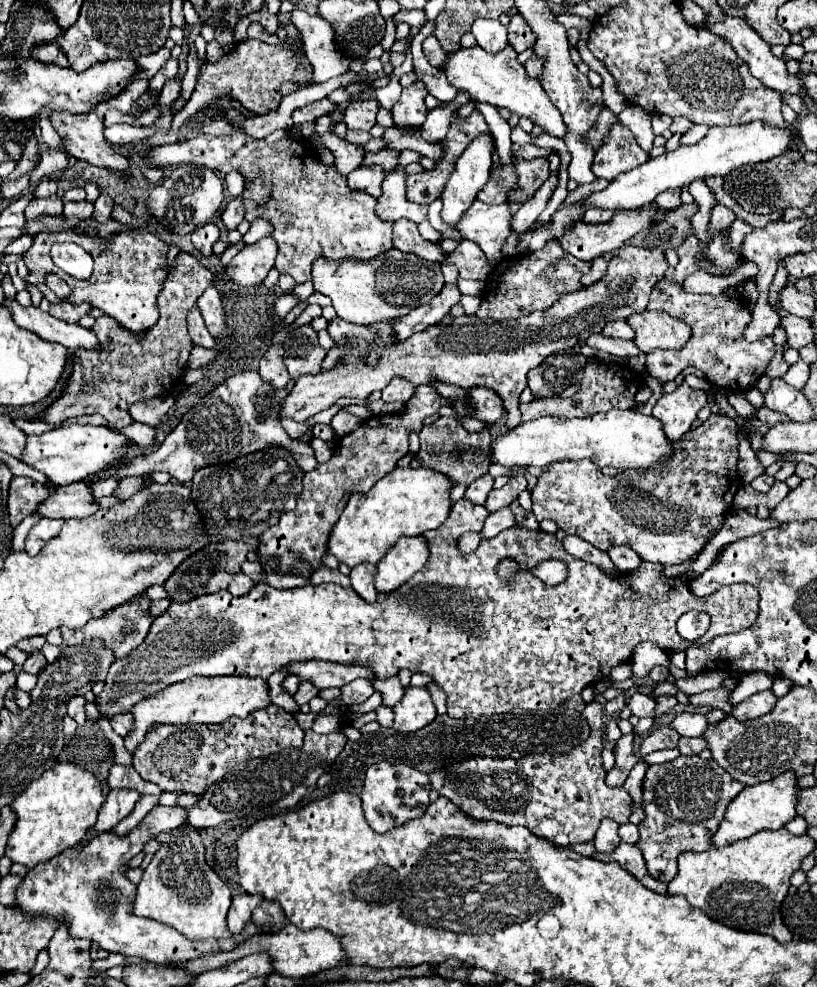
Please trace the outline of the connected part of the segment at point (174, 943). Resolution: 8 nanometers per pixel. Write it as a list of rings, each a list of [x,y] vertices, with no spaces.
[[[152,808],[138,828],[134,828],[126,838],[118,838],[112,832],[104,832],[92,838],[88,844],[62,852],[28,872],[20,888],[16,890],[16,906],[20,906],[28,916],[52,916],[56,920],[66,920],[70,936],[88,938],[108,952],[118,952],[124,956],[138,956],[154,964],[186,964],[204,954],[224,952],[242,944],[246,936],[262,932],[258,924],[250,922],[238,936],[226,940],[190,940],[168,924],[138,918],[132,914],[132,902],[136,896],[136,886],[126,880],[126,864],[134,858],[142,846],[160,832],[168,832],[176,826],[186,824],[184,808]]]

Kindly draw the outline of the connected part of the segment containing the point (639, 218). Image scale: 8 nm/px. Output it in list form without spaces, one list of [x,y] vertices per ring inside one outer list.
[[[656,202],[646,204],[640,212],[634,212],[634,210],[616,212],[614,220],[608,222],[608,226],[606,224],[594,224],[594,226],[590,226],[590,224],[584,224],[584,222],[578,220],[578,224],[574,224],[574,228],[570,228],[570,232],[566,232],[566,236],[560,236],[558,242],[560,242],[560,246],[562,246],[564,252],[570,252],[578,260],[592,262],[594,258],[598,258],[604,252],[616,252],[620,246],[626,244],[626,240],[630,240],[638,232],[646,230],[650,226],[650,220],[652,220],[654,212],[656,212]]]

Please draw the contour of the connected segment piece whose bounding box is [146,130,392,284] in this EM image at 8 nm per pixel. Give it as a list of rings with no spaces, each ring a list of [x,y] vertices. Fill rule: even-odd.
[[[276,130],[262,140],[254,140],[246,134],[232,132],[228,136],[208,136],[198,134],[186,142],[166,144],[154,148],[146,154],[146,162],[152,166],[174,166],[174,164],[198,164],[210,168],[218,174],[228,174],[232,170],[240,172],[246,180],[244,186],[244,208],[246,220],[254,222],[256,218],[266,218],[272,222],[272,238],[278,242],[276,270],[280,274],[290,274],[298,284],[312,280],[312,262],[318,256],[326,260],[342,260],[342,258],[358,258],[370,260],[392,248],[392,222],[382,222],[374,214],[376,198],[370,198],[362,192],[356,192],[346,186],[346,178],[336,172],[334,166],[326,166],[320,162],[316,154],[306,154],[306,138],[296,130]]]

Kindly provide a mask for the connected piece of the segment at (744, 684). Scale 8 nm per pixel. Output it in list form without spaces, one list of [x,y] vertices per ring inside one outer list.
[[[752,672],[750,676],[744,674],[742,680],[740,680],[740,686],[732,692],[730,702],[732,702],[732,704],[738,704],[738,702],[744,700],[746,696],[752,696],[752,694],[756,694],[756,692],[768,690],[768,688],[772,688],[772,682],[774,682],[774,680],[770,680],[768,676],[762,676],[760,672]]]

